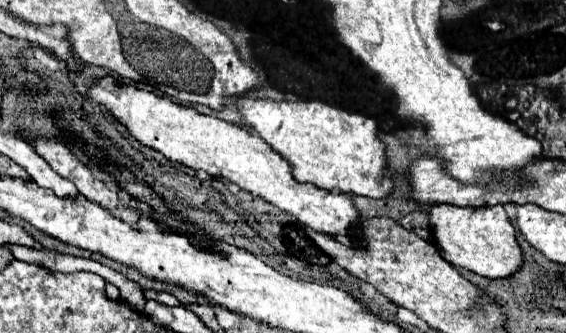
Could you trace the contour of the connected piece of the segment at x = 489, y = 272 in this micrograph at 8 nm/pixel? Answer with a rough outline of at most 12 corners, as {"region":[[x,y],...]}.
{"region":[[434,205],[442,257],[488,279],[522,267],[502,205]]}

